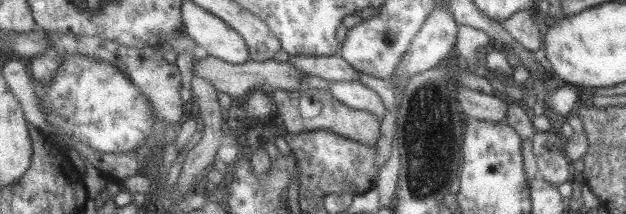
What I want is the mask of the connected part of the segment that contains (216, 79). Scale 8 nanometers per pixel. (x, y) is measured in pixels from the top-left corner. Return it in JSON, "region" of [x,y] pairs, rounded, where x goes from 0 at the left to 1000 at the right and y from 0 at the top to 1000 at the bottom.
{"region":[[[329,252],[310,285],[307,336],[308,350],[323,360],[323,374],[331,374],[348,430],[359,430],[374,458],[396,439],[403,416],[414,411],[415,393],[422,383],[439,421],[478,425],[481,435],[490,425],[487,402],[479,393],[479,364],[489,360],[489,346],[482,346],[457,285],[436,285],[435,271],[420,285],[398,271],[393,294],[367,299],[359,280]]]}

